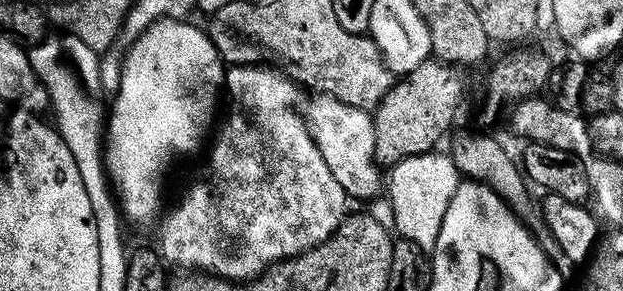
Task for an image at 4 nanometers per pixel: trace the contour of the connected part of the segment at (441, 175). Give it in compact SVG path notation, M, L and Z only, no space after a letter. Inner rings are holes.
M432 151L401 159L387 177L387 200L392 206L392 226L403 239L414 241L425 252L432 252L442 229L443 217L450 207L451 197L461 182L461 174L450 154Z

